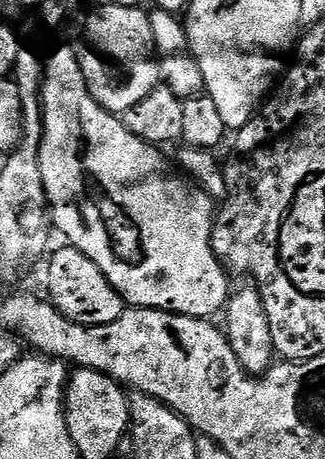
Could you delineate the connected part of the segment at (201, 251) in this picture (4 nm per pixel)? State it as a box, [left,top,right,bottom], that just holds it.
[40,45,232,319]

